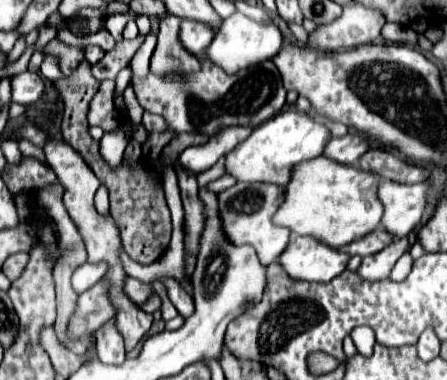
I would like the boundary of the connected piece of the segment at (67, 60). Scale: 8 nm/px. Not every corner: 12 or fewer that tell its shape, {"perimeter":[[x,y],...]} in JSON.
{"perimeter":[[61,39],[49,41],[45,53],[59,57],[63,75],[85,59],[85,47]]}

